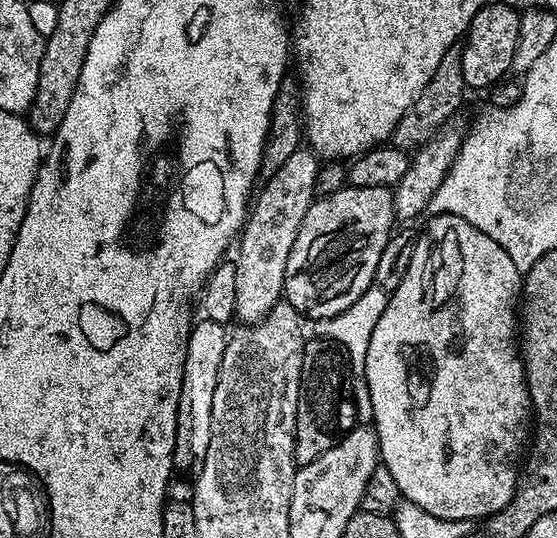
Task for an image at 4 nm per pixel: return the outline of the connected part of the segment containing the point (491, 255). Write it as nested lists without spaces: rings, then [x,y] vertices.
[[[433,215],[431,219],[428,229],[419,233],[414,246],[414,258],[410,258],[410,270],[406,270],[402,286],[389,295],[386,310],[382,310],[382,318],[378,318],[374,334],[370,334],[364,365],[366,382],[370,386],[371,423],[374,425],[376,440],[380,443],[382,467],[394,474],[394,482],[398,482],[398,490],[404,500],[414,502],[414,506],[422,506],[426,514],[434,514],[443,520],[484,522],[503,510],[516,493],[520,447],[524,444],[524,435],[527,432],[529,435],[530,417],[533,415],[532,400],[528,396],[528,379],[524,376],[524,361],[518,351],[518,301],[522,296],[522,273],[514,266],[514,262],[510,262],[510,254],[506,254],[506,250],[502,250],[502,246],[498,246],[490,234],[482,234],[482,230],[470,226],[470,222],[457,216]]]

